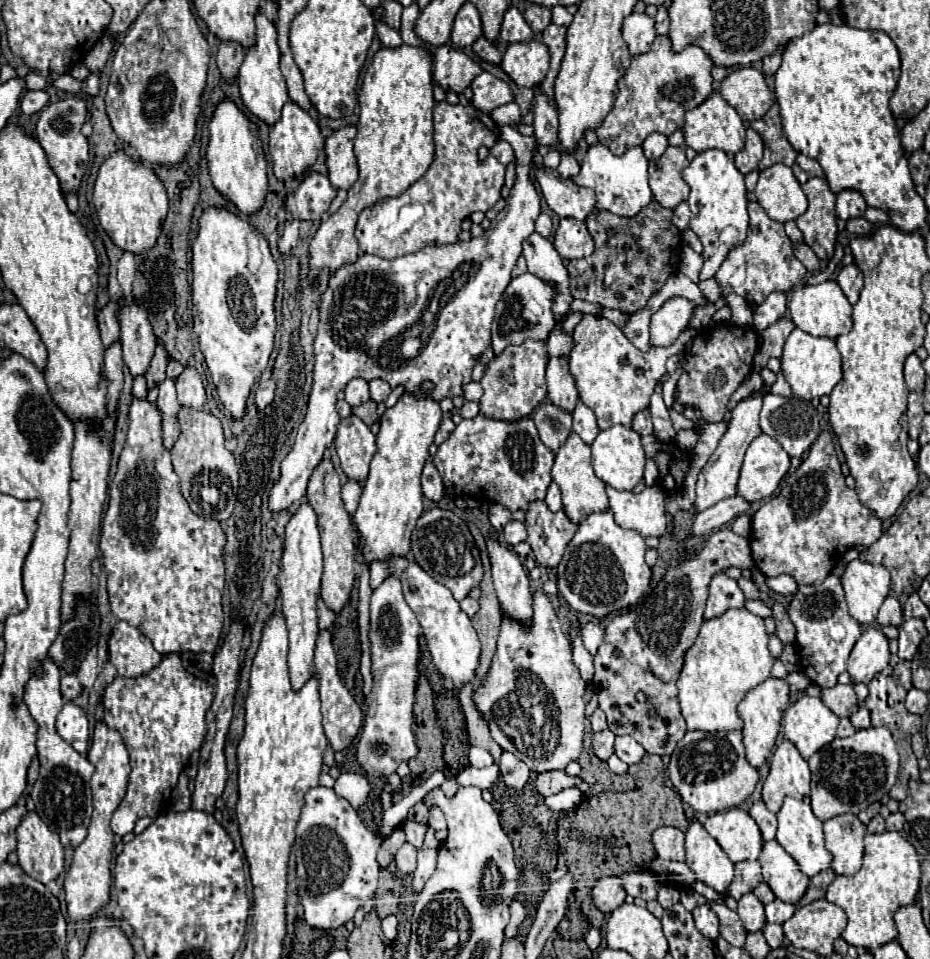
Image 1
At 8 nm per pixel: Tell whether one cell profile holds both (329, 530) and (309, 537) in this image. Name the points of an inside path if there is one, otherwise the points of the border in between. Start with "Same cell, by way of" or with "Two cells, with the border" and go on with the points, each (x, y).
Two cells, with the border (308, 503), (310, 504), (310, 507), (314, 509), (317, 515), (318, 531), (320, 532), (320, 543), (323, 553), (323, 575), (321, 578), (321, 596)

